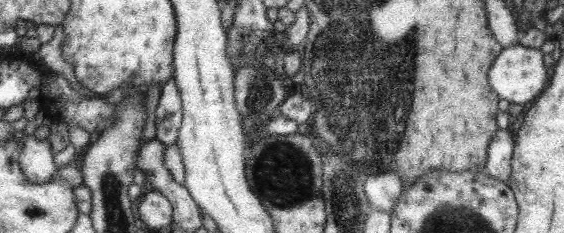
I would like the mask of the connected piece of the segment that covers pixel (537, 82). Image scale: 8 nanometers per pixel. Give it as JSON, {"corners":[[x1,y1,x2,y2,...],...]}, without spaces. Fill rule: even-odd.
{"corners":[[516,44,496,55,488,80,492,80,492,90,500,100,524,104,543,92,548,76,542,66,542,54]]}

